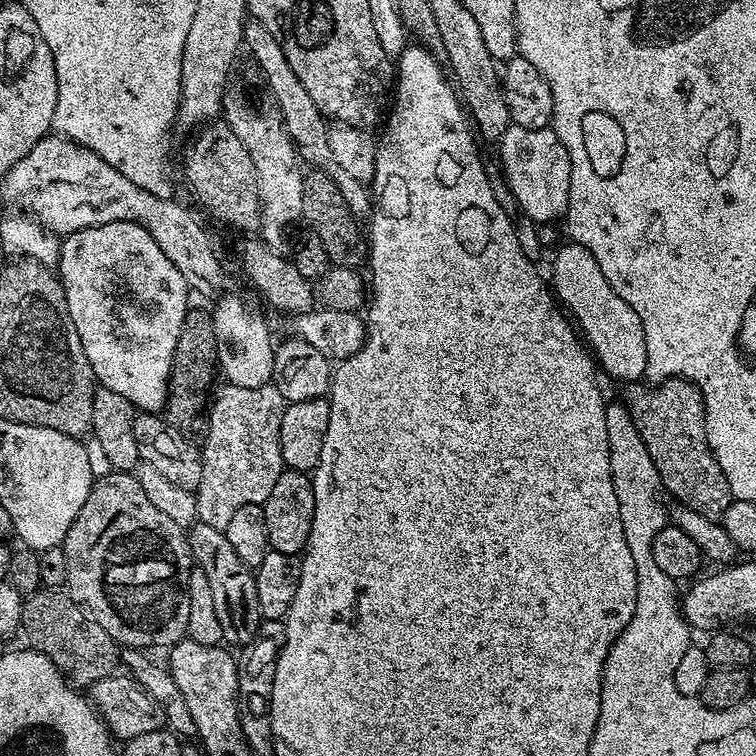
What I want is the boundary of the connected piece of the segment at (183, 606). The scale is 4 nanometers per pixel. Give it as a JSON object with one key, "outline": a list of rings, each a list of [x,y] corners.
{"outline":[[[113,470],[107,472],[105,476],[93,479],[90,494],[86,494],[86,502],[82,502],[82,510],[78,510],[78,518],[74,518],[62,547],[66,554],[67,595],[71,596],[75,604],[80,605],[87,612],[91,620],[98,622],[98,626],[102,626],[102,630],[106,630],[106,634],[110,634],[110,638],[116,641],[117,645],[123,646],[125,649],[152,650],[148,648],[164,648],[163,650],[168,650],[171,649],[173,644],[177,644],[179,640],[187,637],[188,623],[190,622],[188,572],[194,567],[192,551],[188,549],[188,538],[181,525],[176,524],[170,518],[166,518],[166,514],[162,514],[162,510],[156,509],[150,502],[150,498],[146,498],[138,478],[132,472]]]}

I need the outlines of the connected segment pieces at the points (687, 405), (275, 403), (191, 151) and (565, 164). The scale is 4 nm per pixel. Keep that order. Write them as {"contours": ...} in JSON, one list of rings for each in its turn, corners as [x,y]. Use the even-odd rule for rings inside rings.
{"contours":[[[[679,378],[657,383],[652,389],[642,385],[636,382],[629,387],[632,389],[626,396],[626,403],[634,426],[657,467],[663,491],[669,497],[672,495],[673,501],[685,504],[690,510],[698,510],[698,514],[723,517],[734,497],[728,476],[708,444],[702,394],[689,380]]],[[[225,383],[223,387],[220,393],[215,393],[206,416],[208,433],[200,454],[202,482],[198,482],[194,490],[197,521],[222,529],[230,526],[230,518],[234,518],[234,513],[242,510],[242,506],[262,506],[266,498],[270,498],[274,482],[286,471],[280,449],[280,427],[286,402],[275,383],[253,388]]],[[[209,122],[196,134],[192,145],[184,152],[184,176],[188,179],[193,194],[214,219],[221,220],[240,232],[248,232],[244,234],[259,233],[258,178],[246,146],[238,142],[238,134],[230,130],[227,122]]],[[[512,124],[498,142],[504,166],[503,177],[512,191],[515,207],[525,212],[529,221],[543,226],[565,215],[570,202],[570,154],[551,127],[526,130]]]]}

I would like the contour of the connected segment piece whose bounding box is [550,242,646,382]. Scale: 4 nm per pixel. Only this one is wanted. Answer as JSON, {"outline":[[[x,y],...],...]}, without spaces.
{"outline":[[[568,242],[554,258],[550,280],[557,299],[571,317],[576,318],[575,323],[601,369],[620,380],[639,381],[646,374],[645,330],[641,318],[628,302],[614,293],[594,254],[581,244]]]}

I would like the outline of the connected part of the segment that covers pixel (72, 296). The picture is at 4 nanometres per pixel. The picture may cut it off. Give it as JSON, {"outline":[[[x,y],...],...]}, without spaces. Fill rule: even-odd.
{"outline":[[[106,222],[102,226],[83,228],[80,232],[71,232],[63,237],[60,245],[58,275],[60,283],[64,286],[66,306],[74,322],[74,330],[78,330],[78,338],[82,338],[82,350],[86,350],[86,358],[90,362],[92,375],[96,377],[99,387],[114,390],[114,394],[122,394],[122,398],[131,402],[133,409],[140,412],[159,413],[168,398],[168,375],[172,372],[172,359],[174,350],[178,346],[182,322],[190,311],[190,303],[188,304],[190,289],[182,274],[178,274],[178,266],[174,266],[174,262],[170,262],[170,258],[162,254],[162,246],[158,246],[158,242],[154,242],[154,238],[142,226],[134,222]]]}

